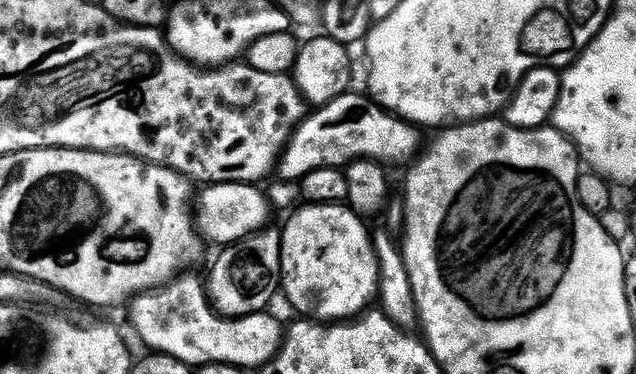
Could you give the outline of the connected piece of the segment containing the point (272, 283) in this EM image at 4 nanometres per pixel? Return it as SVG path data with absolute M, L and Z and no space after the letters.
M263 227L225 246L214 261L208 277L211 305L224 317L243 317L269 310L270 300L279 296L282 279L282 229Z

